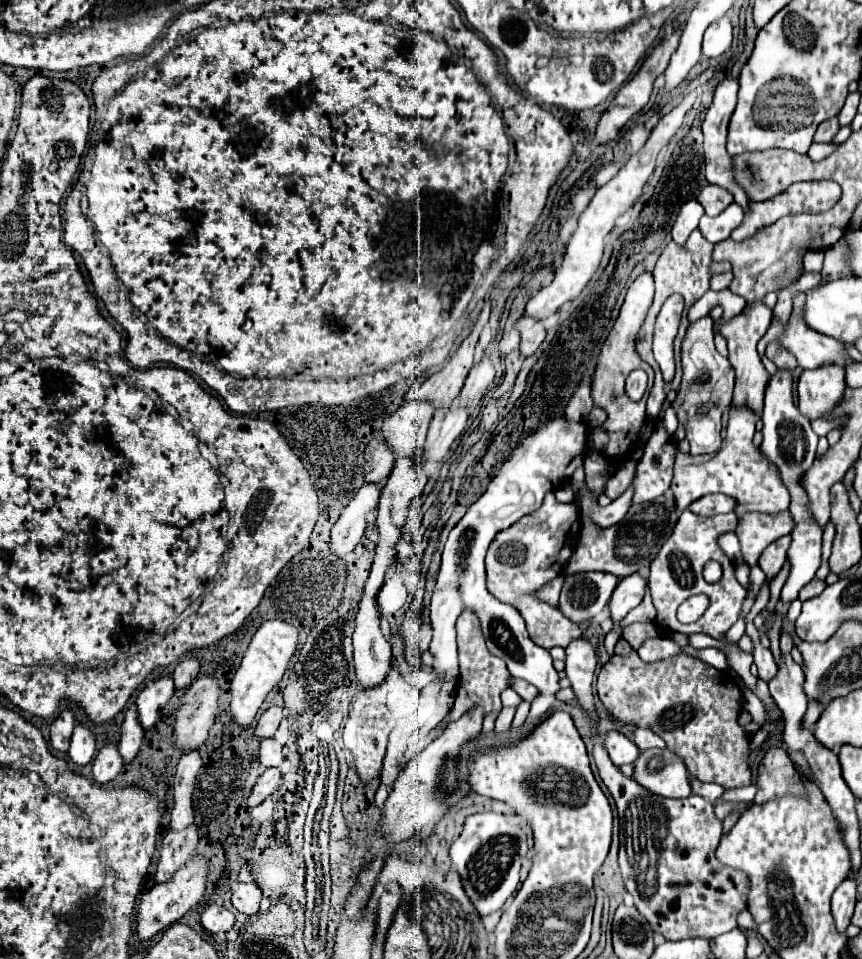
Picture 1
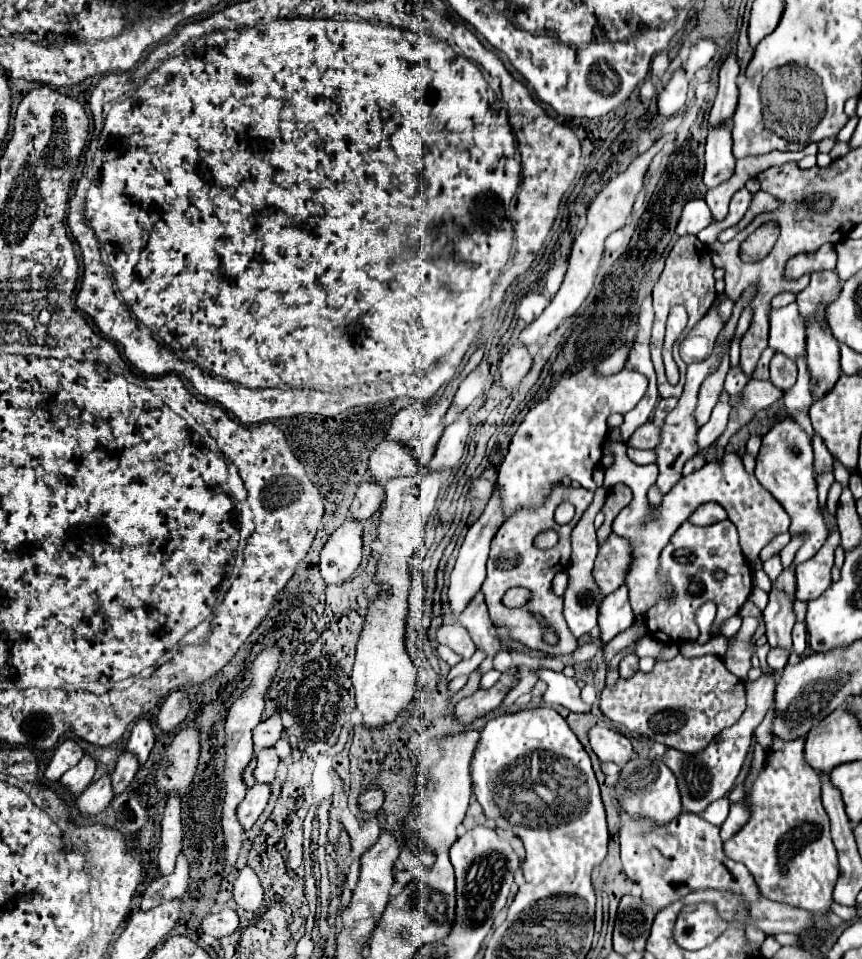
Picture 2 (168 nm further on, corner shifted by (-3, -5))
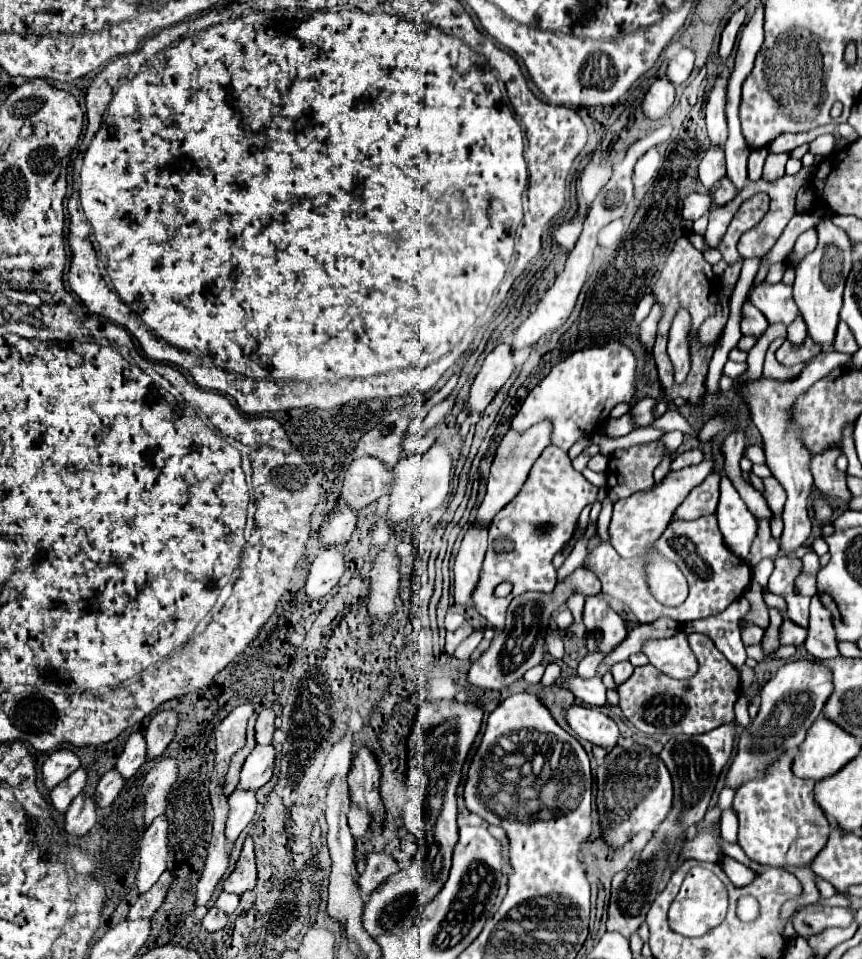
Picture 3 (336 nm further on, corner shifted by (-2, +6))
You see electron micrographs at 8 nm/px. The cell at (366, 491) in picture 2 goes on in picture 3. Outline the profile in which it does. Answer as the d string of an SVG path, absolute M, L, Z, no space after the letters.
M338 501L336 509L332 509L326 515L324 523L320 525L322 545L334 545L334 543L348 541L352 531L356 529L356 521L358 521L356 511L346 501Z

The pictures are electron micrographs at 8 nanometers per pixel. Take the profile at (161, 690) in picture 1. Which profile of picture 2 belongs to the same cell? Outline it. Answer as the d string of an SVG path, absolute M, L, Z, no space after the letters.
M141 718L137 720L129 740L127 740L127 746L125 750L133 756L137 756L139 760L139 766L143 766L147 762L147 756L153 748L153 742L155 742L155 734L153 734L153 724L147 720L147 718Z

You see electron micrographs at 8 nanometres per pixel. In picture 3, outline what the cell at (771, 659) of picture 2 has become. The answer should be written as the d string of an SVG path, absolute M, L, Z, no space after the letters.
M784 621L780 627L780 645L802 645L806 641L806 629L800 629L792 621Z

